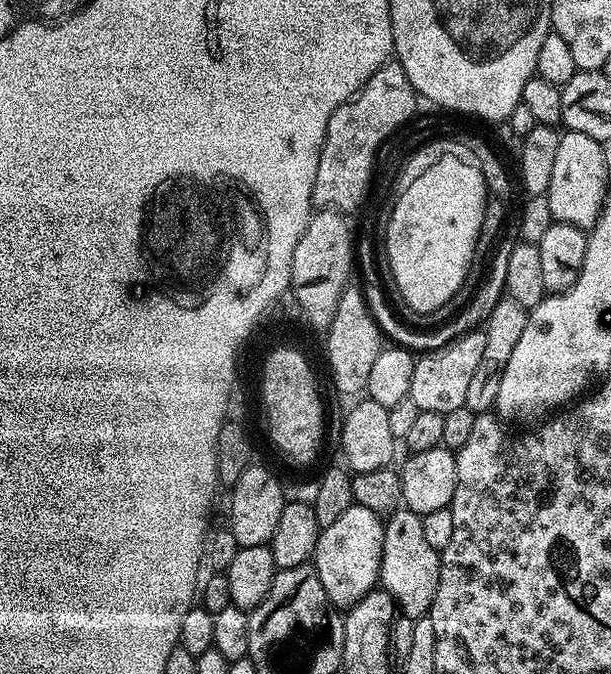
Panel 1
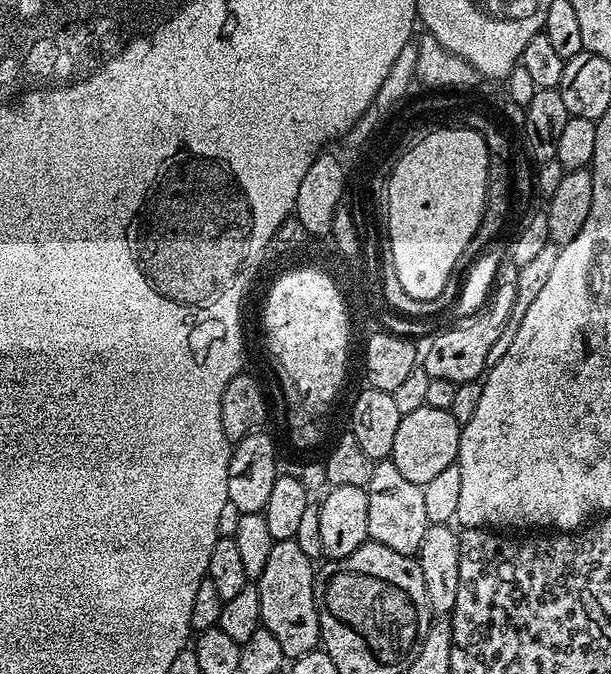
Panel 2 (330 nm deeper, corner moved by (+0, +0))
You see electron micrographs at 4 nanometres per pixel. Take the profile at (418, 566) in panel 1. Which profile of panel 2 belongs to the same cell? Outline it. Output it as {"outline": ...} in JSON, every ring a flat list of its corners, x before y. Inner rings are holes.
{"outline":[[389,458,376,461,374,478,370,478,367,490,370,502,369,541,390,546,390,550,398,550,398,554,416,556,426,538,426,530,429,526,423,487,409,482,406,474,402,474,402,470,398,470,398,466,394,466,394,462]]}

